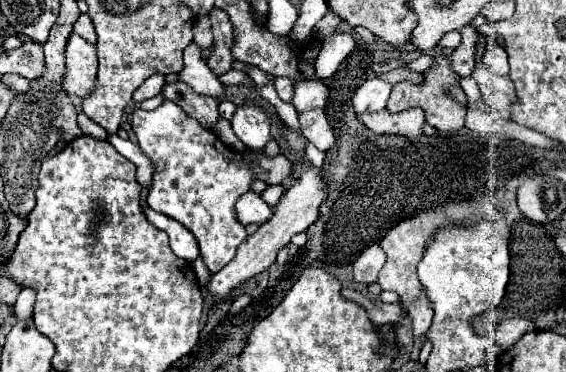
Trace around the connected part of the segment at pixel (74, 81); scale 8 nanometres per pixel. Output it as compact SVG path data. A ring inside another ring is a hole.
M73 32L65 46L65 72L61 76L61 88L67 94L87 96L93 90L95 74L97 74L95 46L85 42L77 32Z

